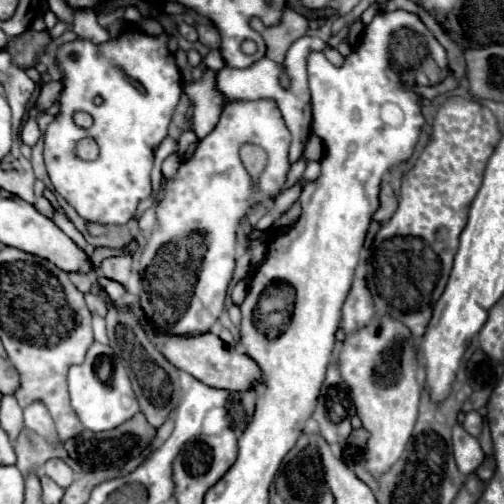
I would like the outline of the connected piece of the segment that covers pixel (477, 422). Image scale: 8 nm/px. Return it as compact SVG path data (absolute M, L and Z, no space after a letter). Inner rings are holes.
M467 412L465 414L465 420L463 420L463 428L471 434L471 436L479 436L481 434L481 426L483 426L483 420L477 412Z

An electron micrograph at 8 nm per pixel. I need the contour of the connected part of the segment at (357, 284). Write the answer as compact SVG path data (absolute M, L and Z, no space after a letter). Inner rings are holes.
M357 278L347 294L347 300L343 304L343 328L347 332L355 332L369 324L369 320L375 316L373 310L373 298L369 298L369 290L365 290L365 278Z

